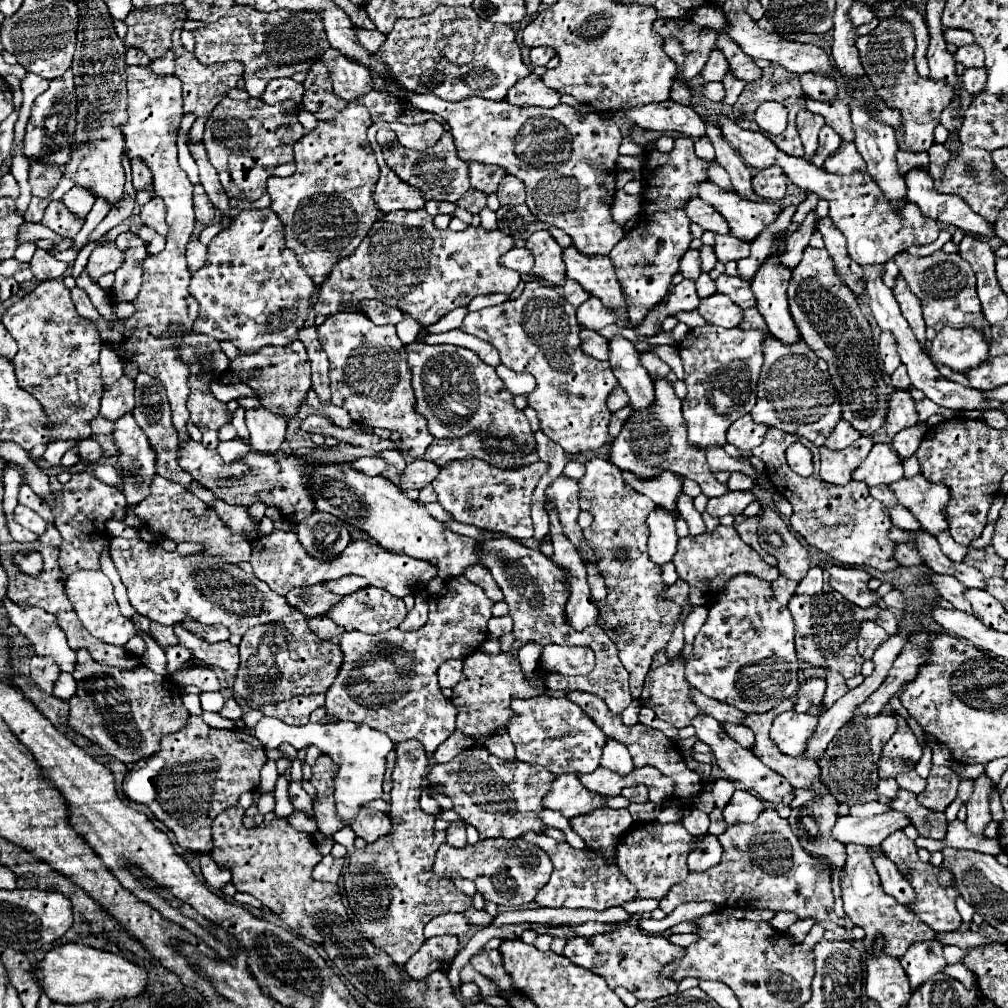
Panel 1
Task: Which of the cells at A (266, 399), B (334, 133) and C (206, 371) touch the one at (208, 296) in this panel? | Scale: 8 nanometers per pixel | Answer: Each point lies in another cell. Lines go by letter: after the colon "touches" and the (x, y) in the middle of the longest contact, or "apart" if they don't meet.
A: touches (261, 348)
B: touches (291, 249)
C: touches (206, 335)

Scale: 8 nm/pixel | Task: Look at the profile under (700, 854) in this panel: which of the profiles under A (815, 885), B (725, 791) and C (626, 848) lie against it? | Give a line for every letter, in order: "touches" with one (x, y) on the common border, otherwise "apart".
A: touches (713, 865)
B: apart
C: touches (688, 854)

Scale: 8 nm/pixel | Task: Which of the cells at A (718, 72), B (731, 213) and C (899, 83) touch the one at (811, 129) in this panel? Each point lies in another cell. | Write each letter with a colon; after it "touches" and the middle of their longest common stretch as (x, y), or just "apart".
A: apart
B: apart
C: apart

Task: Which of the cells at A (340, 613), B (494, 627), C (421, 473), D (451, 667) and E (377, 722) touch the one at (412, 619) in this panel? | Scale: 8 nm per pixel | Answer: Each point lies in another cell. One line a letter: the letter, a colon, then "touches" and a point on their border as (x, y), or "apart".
A: touches (403, 619)
B: apart
C: apart
D: apart
E: touches (424, 624)

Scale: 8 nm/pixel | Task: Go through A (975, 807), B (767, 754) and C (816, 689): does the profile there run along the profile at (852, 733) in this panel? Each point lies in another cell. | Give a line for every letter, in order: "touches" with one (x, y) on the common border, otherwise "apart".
A: apart
B: touches (819, 770)
C: apart

